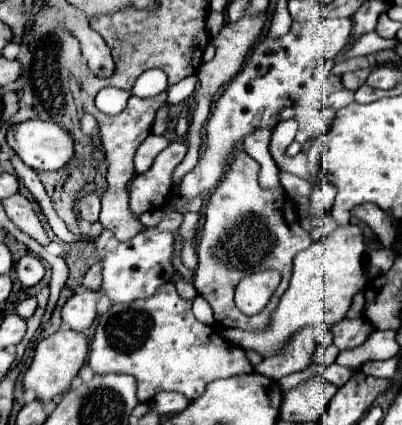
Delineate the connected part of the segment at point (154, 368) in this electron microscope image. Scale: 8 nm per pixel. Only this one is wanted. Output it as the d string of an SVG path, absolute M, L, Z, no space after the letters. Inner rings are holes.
M173 283L161 285L161 289L157 289L157 293L149 299L111 305L109 311L99 317L87 365L97 375L105 373L133 375L137 379L137 397L141 403L151 401L159 391L179 391L189 401L195 401L203 393L209 381L241 373L253 373L253 365L249 363L245 351L233 343L227 343L213 327L199 323L191 311L191 301L181 299Z

